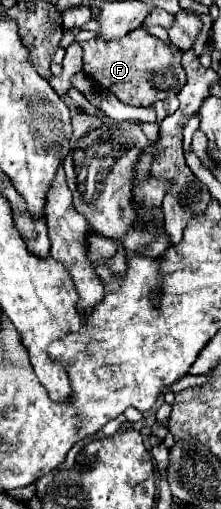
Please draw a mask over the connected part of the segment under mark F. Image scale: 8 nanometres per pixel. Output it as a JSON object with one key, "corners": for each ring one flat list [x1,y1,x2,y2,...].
{"corners":[[142,28,132,30,120,40,88,40,80,42,84,50,84,72,100,88,116,94,132,106,154,106,164,96,178,94,186,82,186,72,180,64,182,50,166,44,156,36,144,34]]}

